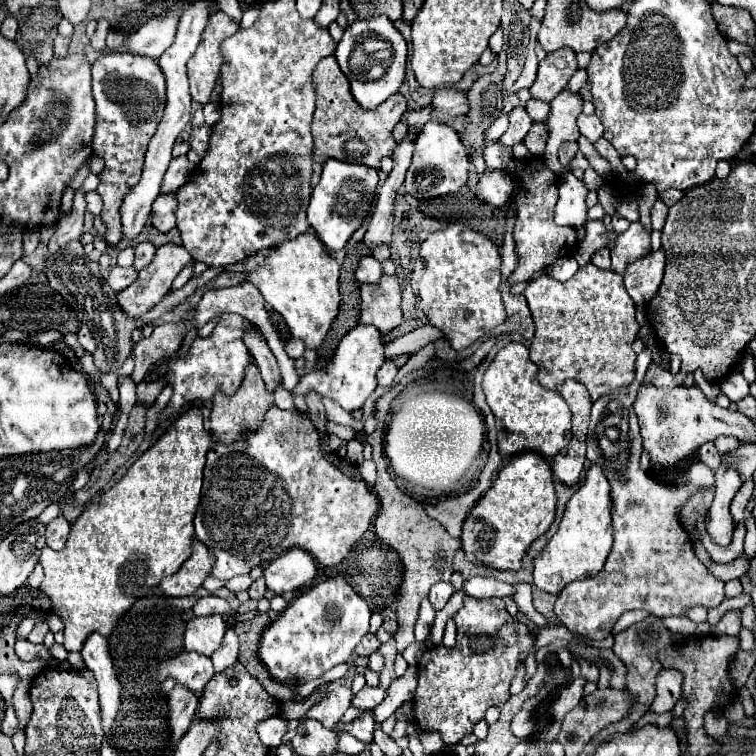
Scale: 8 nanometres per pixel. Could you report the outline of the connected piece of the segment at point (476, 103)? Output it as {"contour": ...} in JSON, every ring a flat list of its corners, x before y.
{"contour":[[501,49,497,55,497,69,489,75,479,77,473,83,473,87,467,91,469,107,471,107,469,109,471,125,461,133,461,137,469,153,483,145,485,129,501,115,503,109,501,89,503,89,505,73,507,73,507,53,505,49]]}

